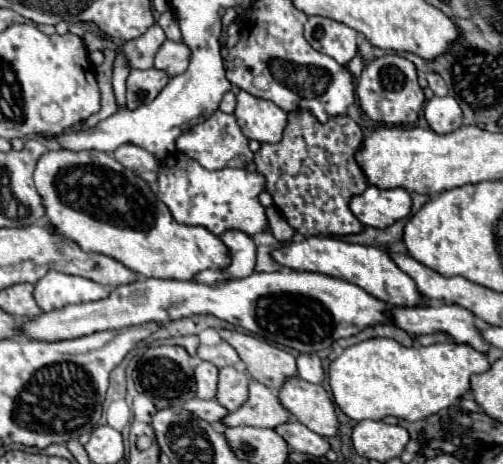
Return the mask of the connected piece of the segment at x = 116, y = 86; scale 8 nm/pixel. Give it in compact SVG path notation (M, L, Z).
M117 53L115 57L115 67L113 67L113 91L115 91L115 97L117 97L117 105L121 109L125 109L125 79L129 75L129 67L127 67L127 61L121 53Z

